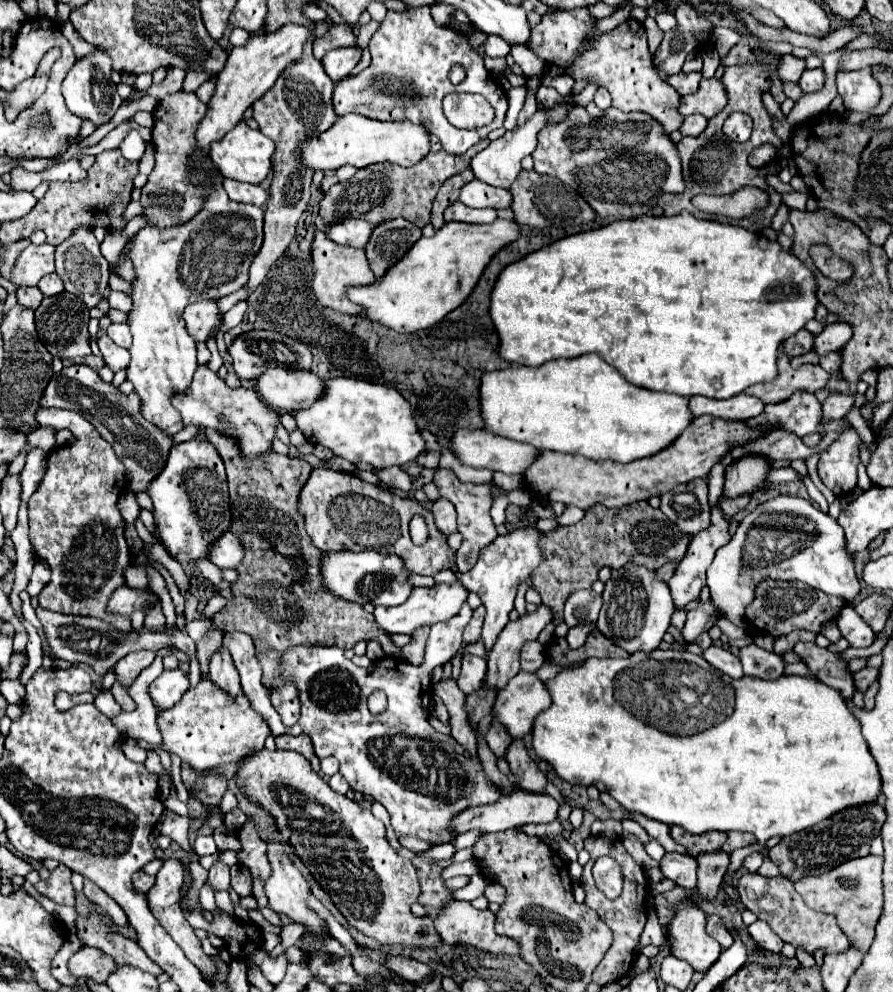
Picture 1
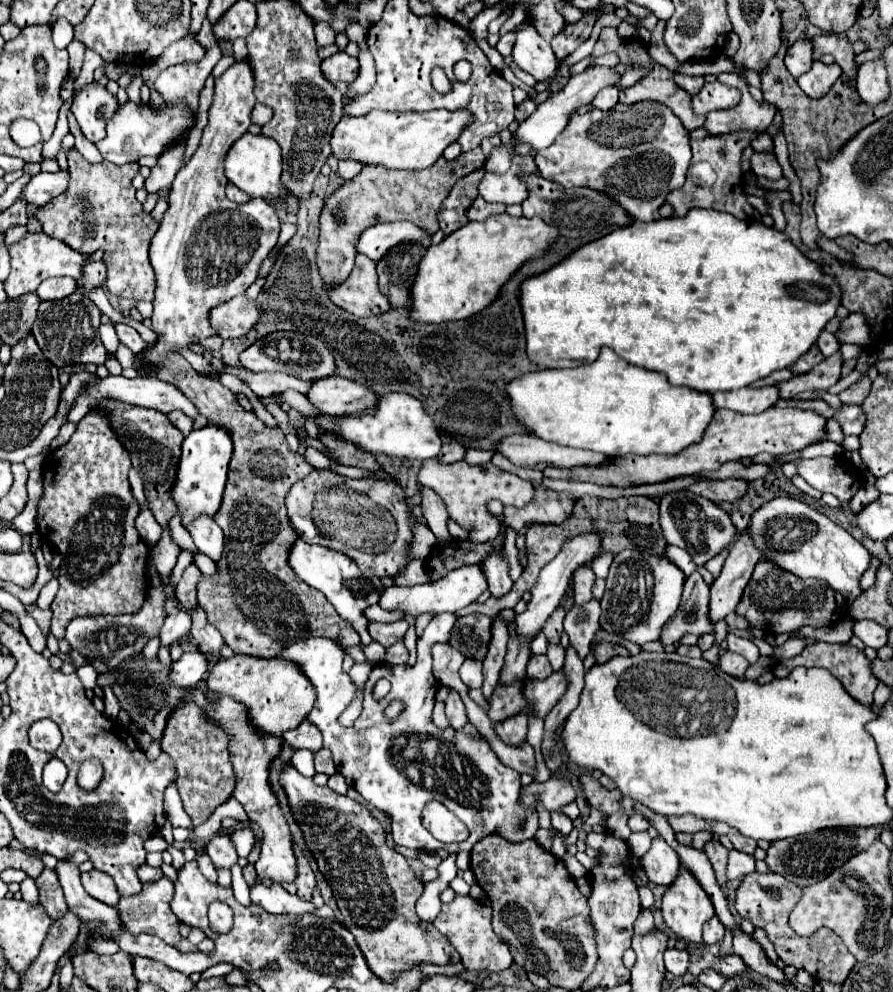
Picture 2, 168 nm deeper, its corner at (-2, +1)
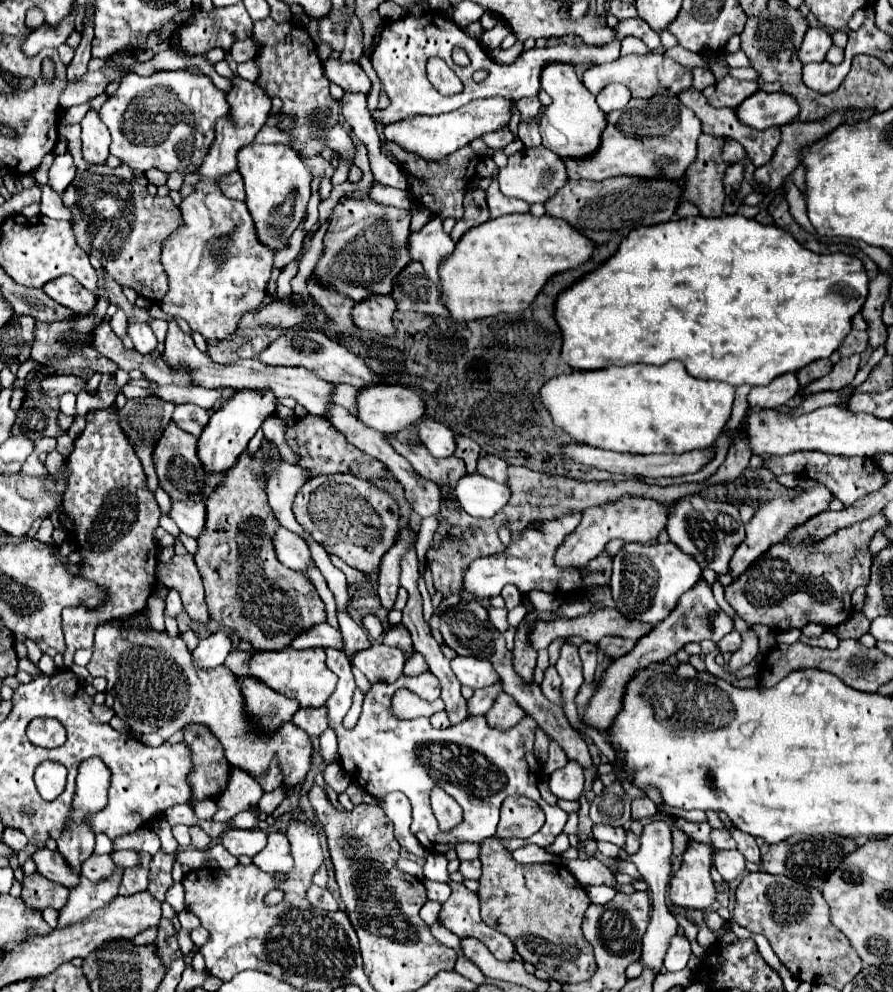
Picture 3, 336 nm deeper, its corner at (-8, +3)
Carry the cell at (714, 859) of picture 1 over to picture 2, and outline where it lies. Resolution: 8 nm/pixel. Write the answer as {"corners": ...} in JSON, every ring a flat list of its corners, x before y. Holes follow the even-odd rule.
{"corners":[[710,839,704,847,704,853,708,855,714,871,716,871,716,879,720,885,726,883,726,861,728,861,728,849,718,841,718,839]]}

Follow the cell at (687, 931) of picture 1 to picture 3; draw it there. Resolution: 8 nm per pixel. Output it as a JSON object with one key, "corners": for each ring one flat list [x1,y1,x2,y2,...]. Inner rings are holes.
{"corners":[[692,841,684,853,682,867,670,881,670,899,684,909,710,909,716,901,716,887,710,877,712,851,704,843]]}

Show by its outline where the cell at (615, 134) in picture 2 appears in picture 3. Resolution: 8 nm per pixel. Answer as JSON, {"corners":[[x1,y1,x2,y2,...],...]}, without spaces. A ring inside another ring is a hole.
{"corners":[[654,95,650,99,630,99,624,109,606,115,606,127,596,153,562,161,566,163,568,179,602,181,606,177,638,175,644,179,678,181,696,159,696,139,700,133,700,121,676,97]]}

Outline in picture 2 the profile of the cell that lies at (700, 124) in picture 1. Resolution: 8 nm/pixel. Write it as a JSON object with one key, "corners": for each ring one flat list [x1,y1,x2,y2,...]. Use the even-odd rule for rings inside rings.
{"corners":[[742,91,742,101,732,109,720,109,706,115,706,129,712,135,724,135,724,133,736,133,736,131,748,131,748,133,764,133,774,115,776,105,772,103,760,103,752,99,752,95]]}

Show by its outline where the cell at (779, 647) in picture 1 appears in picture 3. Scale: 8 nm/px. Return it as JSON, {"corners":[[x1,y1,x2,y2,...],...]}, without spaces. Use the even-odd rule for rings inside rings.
{"corners":[[856,611,850,619,846,619,846,623,838,627,830,627,828,631,832,631,842,641,842,639,860,639,862,633,868,633,868,629,870,629,870,621,860,611]]}

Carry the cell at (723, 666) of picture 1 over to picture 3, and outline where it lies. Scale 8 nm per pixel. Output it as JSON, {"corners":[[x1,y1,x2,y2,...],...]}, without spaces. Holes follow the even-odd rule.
{"corners":[[748,631,748,633,742,633,742,647,732,653,730,661,728,661,728,669,730,671,740,671,742,667,746,667,758,653,758,637,754,635,754,631]]}

